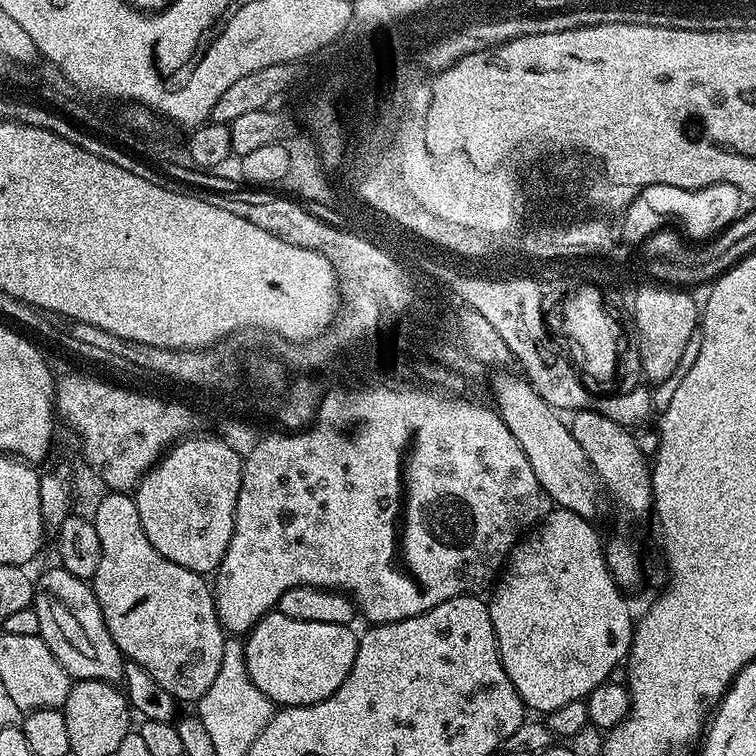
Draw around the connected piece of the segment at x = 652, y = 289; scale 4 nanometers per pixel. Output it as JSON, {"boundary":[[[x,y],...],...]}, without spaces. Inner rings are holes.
{"boundary":[[[652,282],[646,284],[645,288],[637,290],[632,300],[632,320],[636,323],[636,340],[640,343],[640,368],[652,380],[671,381],[678,373],[686,342],[697,335],[702,312],[691,291],[657,286]]]}

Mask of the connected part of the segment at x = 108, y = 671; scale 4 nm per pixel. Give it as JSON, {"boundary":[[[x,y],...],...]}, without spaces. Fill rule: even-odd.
{"boundary":[[[53,566],[49,572],[44,572],[34,584],[34,607],[38,614],[39,636],[50,648],[51,654],[65,668],[73,681],[107,680],[120,682],[124,679],[126,658],[118,650],[114,638],[110,638],[110,630],[102,618],[102,610],[98,606],[98,598],[92,590],[89,581],[70,574],[65,568]]]}

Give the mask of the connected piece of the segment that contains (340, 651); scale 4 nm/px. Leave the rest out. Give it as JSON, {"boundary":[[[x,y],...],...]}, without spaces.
{"boundary":[[[273,610],[254,625],[243,641],[246,670],[254,686],[258,686],[258,690],[262,690],[262,694],[266,694],[266,698],[270,698],[273,705],[297,708],[307,704],[317,704],[330,698],[330,694],[334,694],[334,690],[338,690],[338,686],[346,682],[354,666],[358,636],[357,633],[352,633],[352,630],[346,624],[306,622]]]}

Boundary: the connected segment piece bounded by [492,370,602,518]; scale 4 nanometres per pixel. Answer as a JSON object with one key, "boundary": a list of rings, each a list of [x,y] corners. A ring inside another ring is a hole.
{"boundary":[[[497,371],[497,376],[492,380],[492,392],[496,395],[494,408],[500,413],[510,434],[514,434],[518,446],[522,446],[522,454],[526,454],[526,462],[530,462],[534,478],[538,478],[542,490],[555,507],[565,508],[579,516],[595,517],[600,496],[602,500],[602,485],[587,454],[582,446],[578,446],[571,427],[559,411],[539,397],[523,375],[511,376],[508,372]]]}

